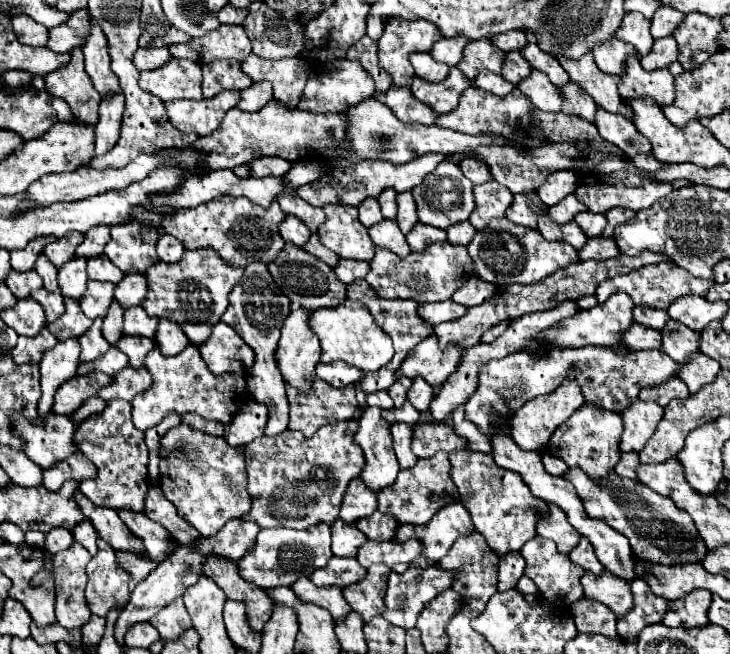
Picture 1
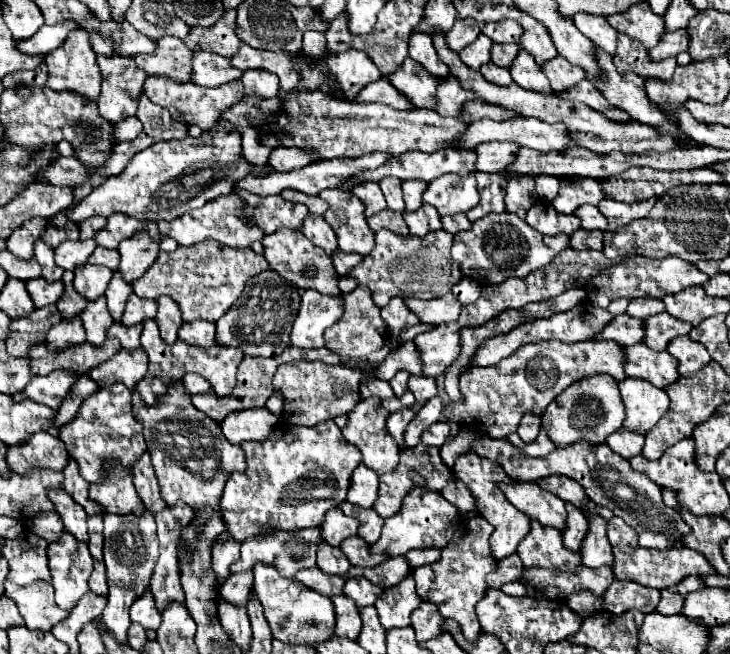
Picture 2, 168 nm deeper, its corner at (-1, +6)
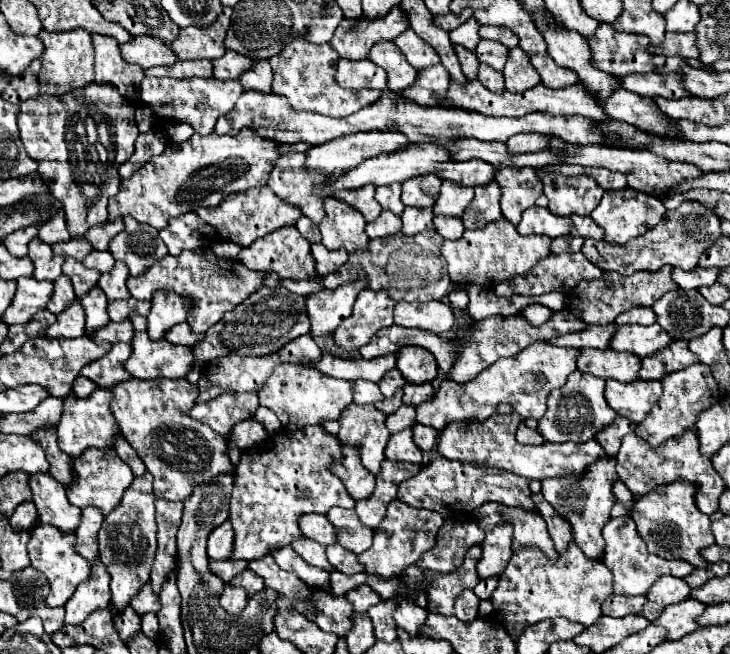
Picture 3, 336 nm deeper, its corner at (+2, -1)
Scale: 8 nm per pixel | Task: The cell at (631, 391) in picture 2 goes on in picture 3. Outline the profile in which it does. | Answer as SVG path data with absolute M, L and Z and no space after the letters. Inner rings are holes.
M607 379L605 399L615 409L617 415L631 419L633 423L641 423L647 411L659 401L661 381L633 381L621 383Z

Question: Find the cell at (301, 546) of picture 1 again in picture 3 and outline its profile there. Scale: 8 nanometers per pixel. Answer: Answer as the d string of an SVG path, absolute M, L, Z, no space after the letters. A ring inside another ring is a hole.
M209 559L209 569L213 575L217 575L223 583L229 583L239 571L243 571L247 567L247 563L239 563L239 561L215 561L215 559Z

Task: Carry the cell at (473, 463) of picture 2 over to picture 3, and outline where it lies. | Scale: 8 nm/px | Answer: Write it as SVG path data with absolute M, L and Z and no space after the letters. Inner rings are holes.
M505 523L505 525L499 525L495 527L495 531L487 533L483 545L483 557L481 561L477 563L477 573L481 579L489 579L489 577L499 577L511 555L513 555L513 549L511 549L511 525Z

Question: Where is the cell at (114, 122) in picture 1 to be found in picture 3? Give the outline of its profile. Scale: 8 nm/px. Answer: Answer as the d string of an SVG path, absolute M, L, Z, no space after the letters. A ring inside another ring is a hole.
M93 35L95 47L95 81L111 83L123 91L123 95L137 99L139 83L143 81L143 69L135 67L119 55L119 43L113 37Z

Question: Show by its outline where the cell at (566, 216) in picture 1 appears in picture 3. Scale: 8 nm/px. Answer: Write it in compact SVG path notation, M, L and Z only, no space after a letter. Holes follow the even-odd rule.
M541 175L543 195L549 199L549 211L553 215L591 215L603 197L603 189L589 175L565 177L565 175Z

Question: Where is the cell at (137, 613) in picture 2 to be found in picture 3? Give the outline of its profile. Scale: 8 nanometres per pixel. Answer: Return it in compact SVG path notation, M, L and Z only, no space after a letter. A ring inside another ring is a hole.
M145 583L143 587L141 587L141 591L139 591L139 595L135 595L135 599L131 599L131 607L139 613L139 615L143 615L143 613L149 613L149 611L159 611L159 597L153 593L153 589L151 589L151 583Z

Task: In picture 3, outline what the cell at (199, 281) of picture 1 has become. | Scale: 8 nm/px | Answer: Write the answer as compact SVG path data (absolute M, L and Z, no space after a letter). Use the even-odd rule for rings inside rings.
M193 249L193 251L181 251L181 255L177 257L165 255L165 259L153 263L143 275L129 277L127 289L135 299L143 299L143 301L151 301L153 293L159 289L175 291L179 295L187 295L195 299L195 309L189 315L189 325L195 333L205 333L211 325L221 321L221 317L227 311L235 309L251 293L263 287L261 281L263 281L263 271L251 271L243 267L243 263L239 261L219 259L213 255L211 249Z

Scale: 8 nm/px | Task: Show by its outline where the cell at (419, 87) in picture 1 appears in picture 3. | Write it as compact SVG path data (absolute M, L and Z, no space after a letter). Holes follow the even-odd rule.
M393 41L375 43L375 47L371 47L369 59L387 71L389 77L387 87L391 91L401 91L405 87L411 87L411 83L415 81L417 71L407 63L407 59L403 59L403 53L395 47Z

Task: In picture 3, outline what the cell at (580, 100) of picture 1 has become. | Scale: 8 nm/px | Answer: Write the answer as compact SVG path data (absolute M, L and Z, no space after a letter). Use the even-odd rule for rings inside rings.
M529 53L527 55L531 65L541 77L541 83L547 87L567 87L579 81L575 71L569 71L567 67L559 67L547 53Z

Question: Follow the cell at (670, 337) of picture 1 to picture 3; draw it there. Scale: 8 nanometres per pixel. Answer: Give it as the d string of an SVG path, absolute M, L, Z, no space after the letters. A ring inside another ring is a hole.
M657 323L647 327L617 325L609 347L615 351L629 351L637 357L647 357L653 355L653 351L659 351L659 347L667 347L667 341L671 341L671 337Z

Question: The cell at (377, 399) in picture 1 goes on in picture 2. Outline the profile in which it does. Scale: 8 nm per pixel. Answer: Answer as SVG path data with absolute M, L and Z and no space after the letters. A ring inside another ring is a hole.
M372 380L364 386L360 386L360 394L362 394L362 398L372 398L372 396L376 396L376 398L394 398L394 392L392 392L392 388L386 380Z

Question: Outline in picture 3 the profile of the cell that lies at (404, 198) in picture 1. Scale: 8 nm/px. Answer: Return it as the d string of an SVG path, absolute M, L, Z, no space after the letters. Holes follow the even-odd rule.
M427 175L427 179L409 179L403 183L403 203L409 207L433 207L439 197L441 179L435 175Z

